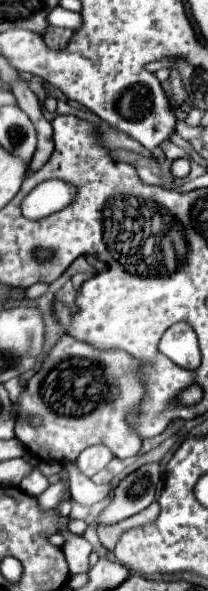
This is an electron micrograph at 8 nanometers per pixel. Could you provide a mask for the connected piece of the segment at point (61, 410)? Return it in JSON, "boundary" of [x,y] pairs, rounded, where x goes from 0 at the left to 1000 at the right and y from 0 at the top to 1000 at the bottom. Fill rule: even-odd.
{"boundary":[[[308,565],[231,596],[212,606],[192,626],[135,643],[106,667],[87,670],[77,697],[77,741],[125,755],[144,768],[163,768],[202,782],[356,782],[394,761],[452,755],[452,751],[510,751],[548,772],[615,775],[654,772],[683,745],[615,724],[606,701],[673,680],[683,673],[683,653],[663,650],[663,636],[644,626],[663,623],[663,613],[615,602],[606,596],[490,596],[462,592],[404,579],[375,579],[337,565]],[[183,704],[202,714],[183,721],[154,721],[135,711]]]}

